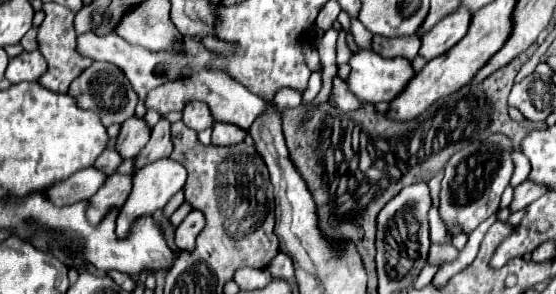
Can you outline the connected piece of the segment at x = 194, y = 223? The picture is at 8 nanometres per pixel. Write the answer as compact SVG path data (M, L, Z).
M195 210L189 212L187 218L175 230L175 246L181 252L193 252L195 250L195 238L197 238L201 228L203 228L203 214L199 214Z

